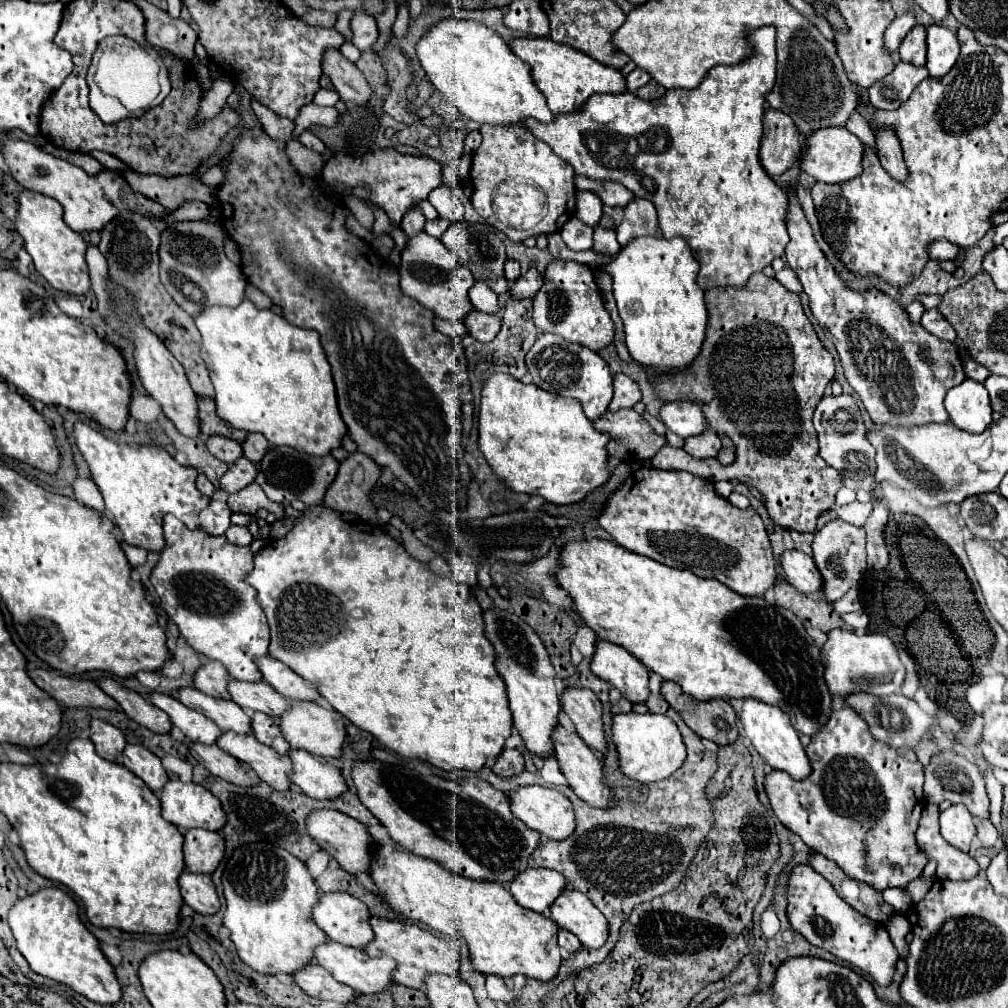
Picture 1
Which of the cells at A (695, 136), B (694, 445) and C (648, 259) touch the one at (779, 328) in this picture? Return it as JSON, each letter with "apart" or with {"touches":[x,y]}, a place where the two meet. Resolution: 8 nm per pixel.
{"A":{"touches":[734,286]},"B":{"touches":[695,456]},"C":{"touches":[701,345]}}

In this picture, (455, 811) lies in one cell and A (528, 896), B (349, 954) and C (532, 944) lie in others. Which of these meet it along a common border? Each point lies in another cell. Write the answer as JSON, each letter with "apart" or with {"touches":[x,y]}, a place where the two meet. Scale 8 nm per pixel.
{"A":{"touches":[515,876]},"B":"apart","C":{"touches":[454,872]}}

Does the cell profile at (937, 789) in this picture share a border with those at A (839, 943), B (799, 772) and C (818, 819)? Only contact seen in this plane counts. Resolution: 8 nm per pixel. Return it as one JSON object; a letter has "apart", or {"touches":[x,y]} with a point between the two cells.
{"A":"apart","B":"apart","C":{"touches":[922,785]}}

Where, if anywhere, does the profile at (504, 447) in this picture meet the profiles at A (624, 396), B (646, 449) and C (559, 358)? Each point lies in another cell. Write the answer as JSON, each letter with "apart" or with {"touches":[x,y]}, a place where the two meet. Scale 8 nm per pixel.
{"A":"apart","B":{"touches":[607,434]},"C":{"touches":[566,397]}}

